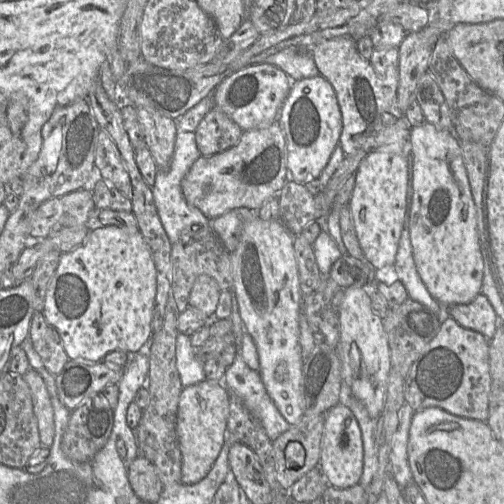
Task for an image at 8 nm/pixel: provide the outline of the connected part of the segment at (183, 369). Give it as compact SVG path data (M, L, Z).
M182 333L176 338L176 368L184 388L206 379L203 363L195 355L190 336Z

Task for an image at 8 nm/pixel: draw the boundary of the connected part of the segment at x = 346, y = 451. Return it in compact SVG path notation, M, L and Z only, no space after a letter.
M338 403L327 413L321 439L319 468L328 485L345 489L359 484L363 472L363 441L361 429L353 412L345 405Z

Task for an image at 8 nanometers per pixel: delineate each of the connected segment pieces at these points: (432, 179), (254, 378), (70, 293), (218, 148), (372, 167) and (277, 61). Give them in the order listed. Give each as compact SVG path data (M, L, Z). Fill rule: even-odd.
M424 122L421 125L414 126L410 130L409 143L411 146L411 181L412 181L412 205L410 210L410 231L409 240L411 244L411 255L413 263L425 284L428 292L444 308L454 305L467 304L475 299L482 289L484 261L481 251L481 243L477 228L476 207L470 190L466 168L464 165L463 153L459 141L453 131L441 130L433 124Z
M233 286L229 289L229 291L231 292L232 301L232 313L230 319L232 321L233 327L231 332L236 337L236 355L233 363L226 369L225 376L223 378L223 384L243 403L246 409L260 422L269 439L271 441L274 441L281 434L286 432L291 427L291 425L285 420L285 418L279 412L274 402L268 395L259 375L259 372L249 368L241 356L241 338L242 328L244 324L239 314L238 301Z
M99 224L88 226L90 231L84 243L61 254L47 288L43 315L59 334L69 359L96 363L115 350L137 353L151 341L157 275L151 251L139 231Z
M213 107L194 134L201 156L211 156L235 146L243 132L227 114Z
M371 151L355 172L355 186L348 202L355 233L366 261L377 271L392 269L403 230L408 188L408 161L402 154Z
M287 47L268 56L265 61L284 71L292 81L319 75L319 70L309 52Z

